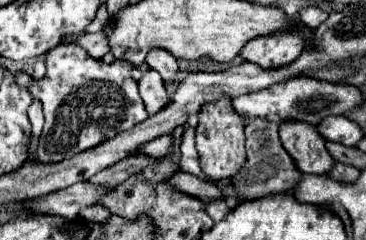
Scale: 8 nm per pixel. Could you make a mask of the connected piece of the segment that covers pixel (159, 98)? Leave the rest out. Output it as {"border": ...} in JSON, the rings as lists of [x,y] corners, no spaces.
{"border":[[[153,69],[143,71],[143,77],[139,79],[139,93],[141,93],[141,99],[143,99],[149,115],[155,115],[169,103],[169,95],[165,91],[163,79]]]}

